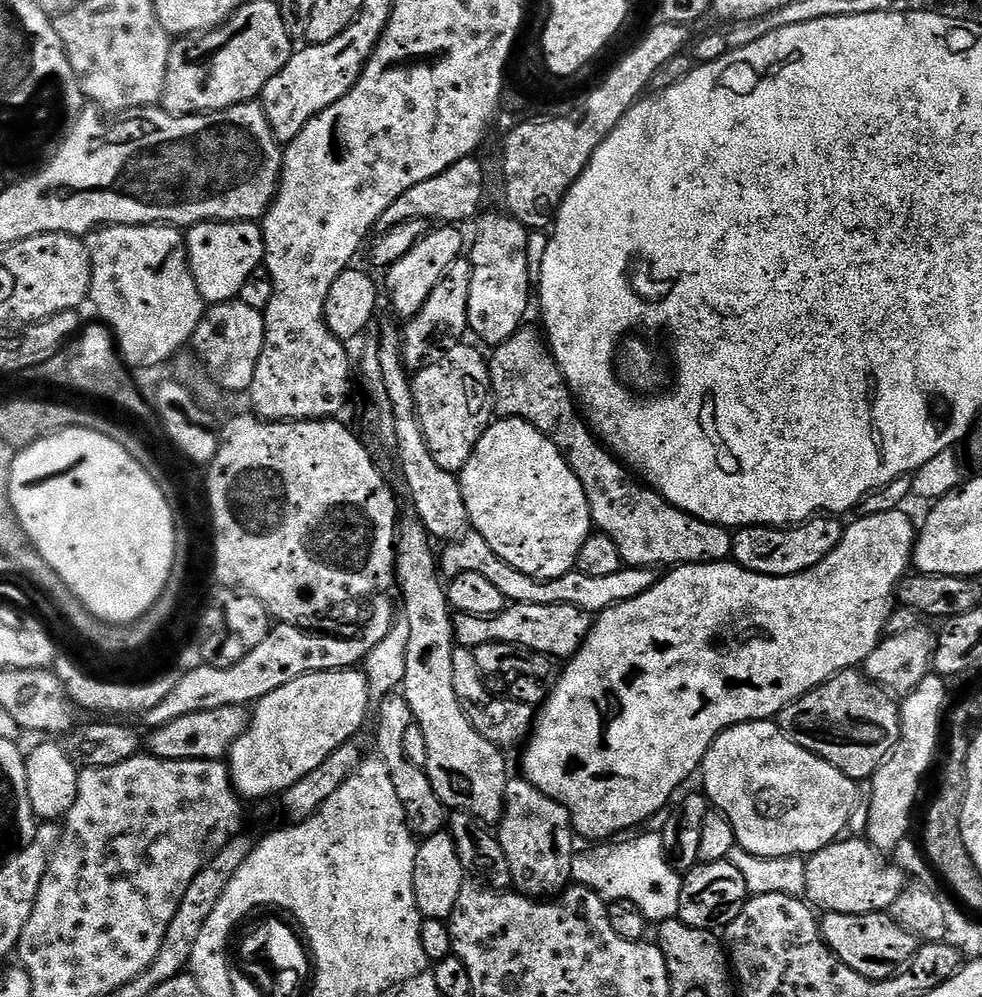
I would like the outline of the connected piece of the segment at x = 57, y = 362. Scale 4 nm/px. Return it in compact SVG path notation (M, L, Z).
M102 322L95 323L85 323L78 335L69 340L62 350L58 350L58 354L54 354L50 362L42 362L42 366L31 369L30 376L36 380L45 380L48 384L57 384L60 388L73 388L76 392L97 396L100 400L109 400L110 403L117 404L122 411L129 412L140 420L153 419L153 405L144 401L144 396L132 377L135 375L120 357L120 350L112 339L111 330Z

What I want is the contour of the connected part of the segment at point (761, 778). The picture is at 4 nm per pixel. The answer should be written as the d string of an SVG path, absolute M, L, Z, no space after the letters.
M775 719L755 720L727 728L705 754L702 776L703 772L702 792L707 796L709 805L721 812L730 826L734 826L737 845L762 858L807 858L836 843L841 833L847 829L850 810L854 810L858 799L857 781L842 774L842 770L830 766L830 762L810 754L810 750L794 743Z

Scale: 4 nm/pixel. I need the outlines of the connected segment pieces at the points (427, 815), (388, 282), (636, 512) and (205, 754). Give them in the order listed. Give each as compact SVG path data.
M388 694L381 700L384 701L381 702L380 709L377 712L375 709L374 712L374 720L376 716L376 748L380 751L377 752L378 759L384 763L386 770L390 770L390 782L394 782L394 791L398 794L398 802L402 802L402 810L406 814L408 829L416 838L433 836L445 831L450 815L449 809L445 808L444 803L438 798L438 794L434 794L434 786L430 786L428 773L424 769L414 766L414 762L410 762L410 758L406 758L406 730L410 730L410 726L414 723L410 706L400 694Z
M436 226L429 230L404 257L398 258L394 266L383 273L382 288L388 291L388 304L401 316L401 321L407 322L415 318L418 310L426 306L426 298L434 294L434 286L442 282L446 270L450 270L454 261L461 259L466 252L466 236L460 233L456 226Z
M531 326L522 327L491 353L492 356L488 360L488 373L492 383L492 403L497 417L524 420L536 427L542 434L546 434L546 438L550 438L550 442L554 442L554 446L558 446L564 453L570 470L574 470L574 474L586 490L592 523L599 530L593 531L592 535L586 538L586 542L582 542L582 550L578 550L575 571L590 574L590 578L602 578L604 575L618 574L618 570L625 565L629 568L660 570L663 569L663 564L679 566L682 564L718 564L727 561L732 554L733 533L720 524L708 524L705 520L694 518L689 512L683 512L670 502L666 502L664 496L660 496L653 488L641 483L597 439L583 415L578 411L578 405L568 389L568 383L564 381L562 370L552 357L552 349L549 348L547 339L537 329L536 332Z
M242 704L217 706L215 710L198 710L194 714L184 715L183 718L174 718L174 722L166 722L166 726L158 726L147 733L147 755L157 756L163 760L224 760L231 752L236 739L248 728L249 719L249 709Z

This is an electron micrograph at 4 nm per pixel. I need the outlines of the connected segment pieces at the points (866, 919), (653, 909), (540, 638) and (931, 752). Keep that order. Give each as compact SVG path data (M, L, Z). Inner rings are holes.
M830 912L820 920L820 933L839 960L846 962L850 970L858 970L858 974L871 980L885 980L893 976L918 947L916 937L892 919L888 912L871 912L861 916Z
M664 809L651 817L648 826L654 832L641 831L636 834L641 836L633 835L619 842L600 842L595 846L588 846L585 852L577 851L572 858L572 880L579 887L594 890L605 901L634 902L634 906L642 910L649 922L677 919L682 902L682 876L672 869L670 862L666 862L664 843L660 837L660 831L663 831L669 814L670 810Z
M509 603L493 616L455 613L452 618L453 637L462 648L475 650L490 642L519 644L535 652L543 652L560 662L567 661L582 646L592 629L593 617L578 606L569 604L513 604Z
M929 674L918 682L912 692L903 697L900 704L900 741L884 765L873 774L870 787L872 796L868 801L868 831L866 839L869 844L882 854L892 854L904 840L908 827L912 824L912 807L916 804L916 795L920 792L920 783L924 775L932 768L932 759L936 756L936 747L941 747L940 723L945 723L948 708L948 688L945 677Z

